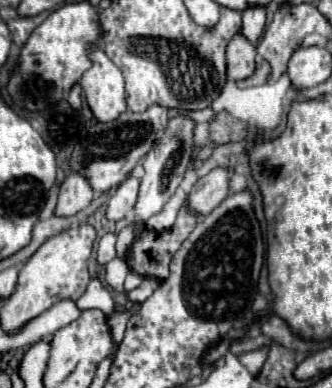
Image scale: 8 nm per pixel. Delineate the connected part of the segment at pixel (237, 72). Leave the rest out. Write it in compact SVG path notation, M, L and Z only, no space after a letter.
M237 33L227 45L227 79L243 81L255 71L255 45L249 43L241 33Z

